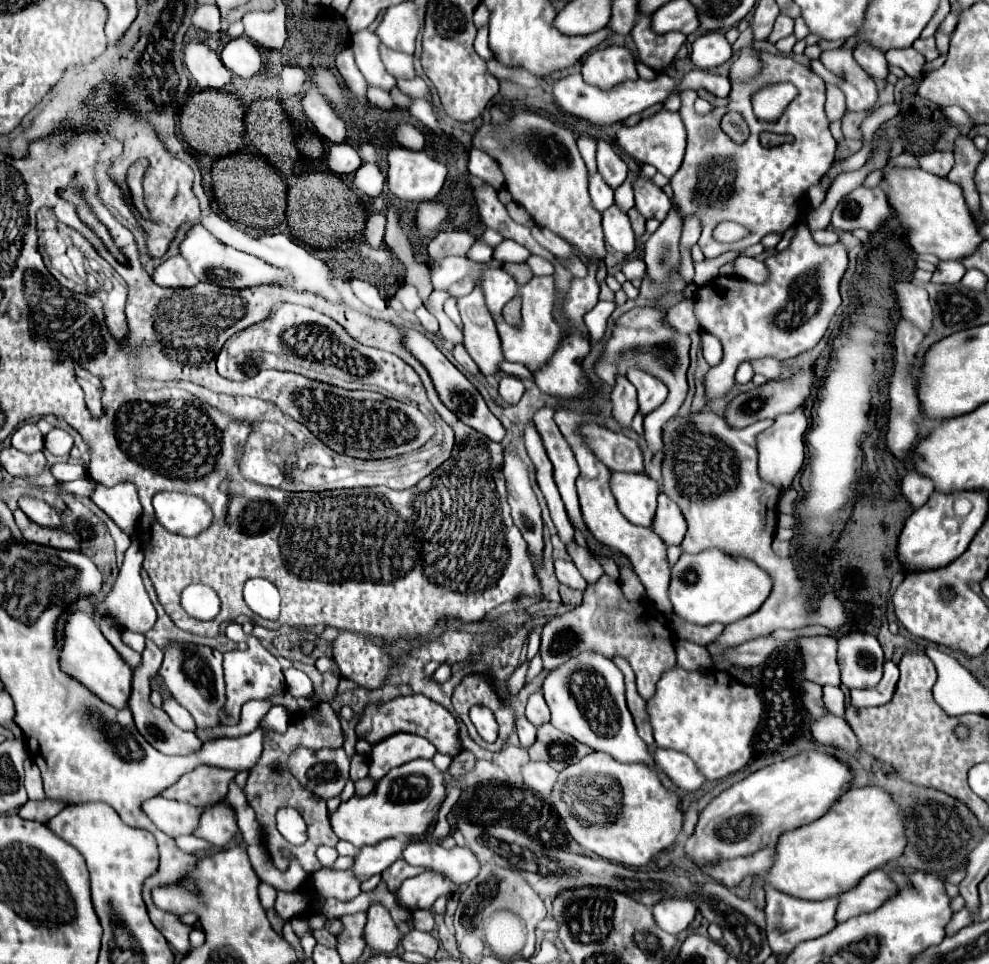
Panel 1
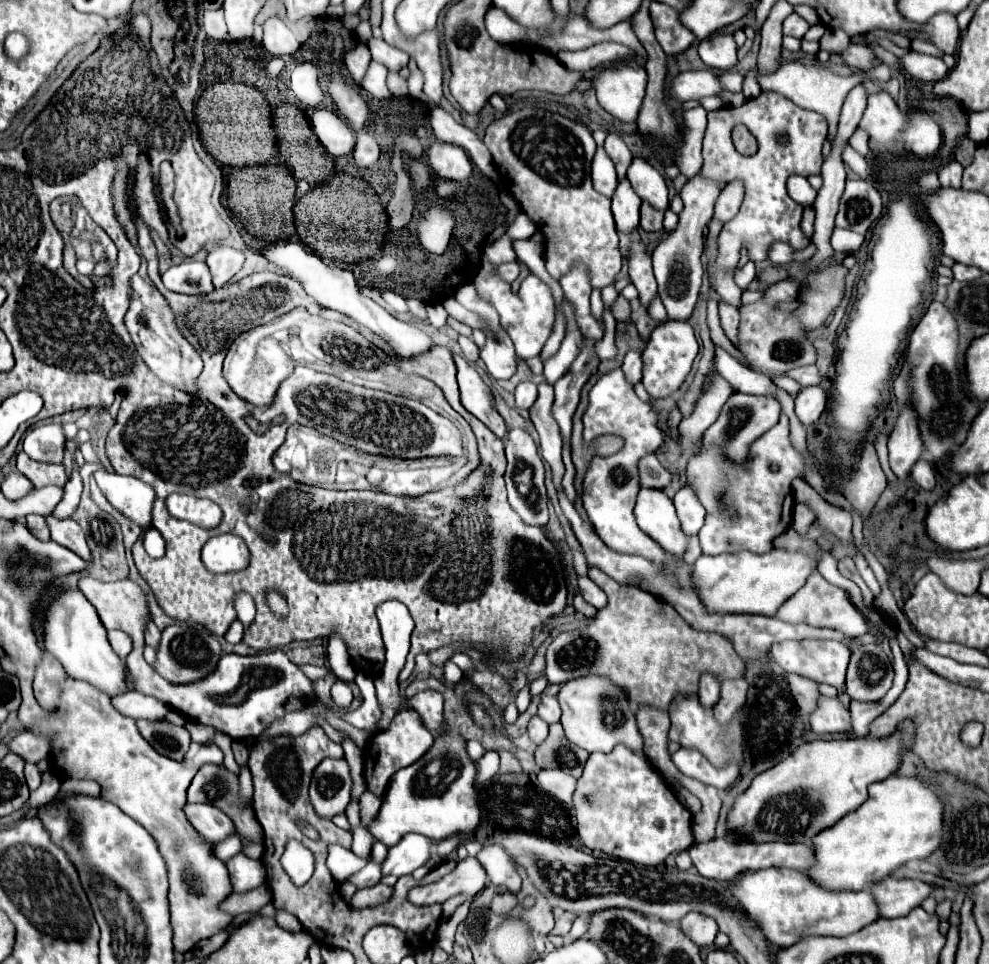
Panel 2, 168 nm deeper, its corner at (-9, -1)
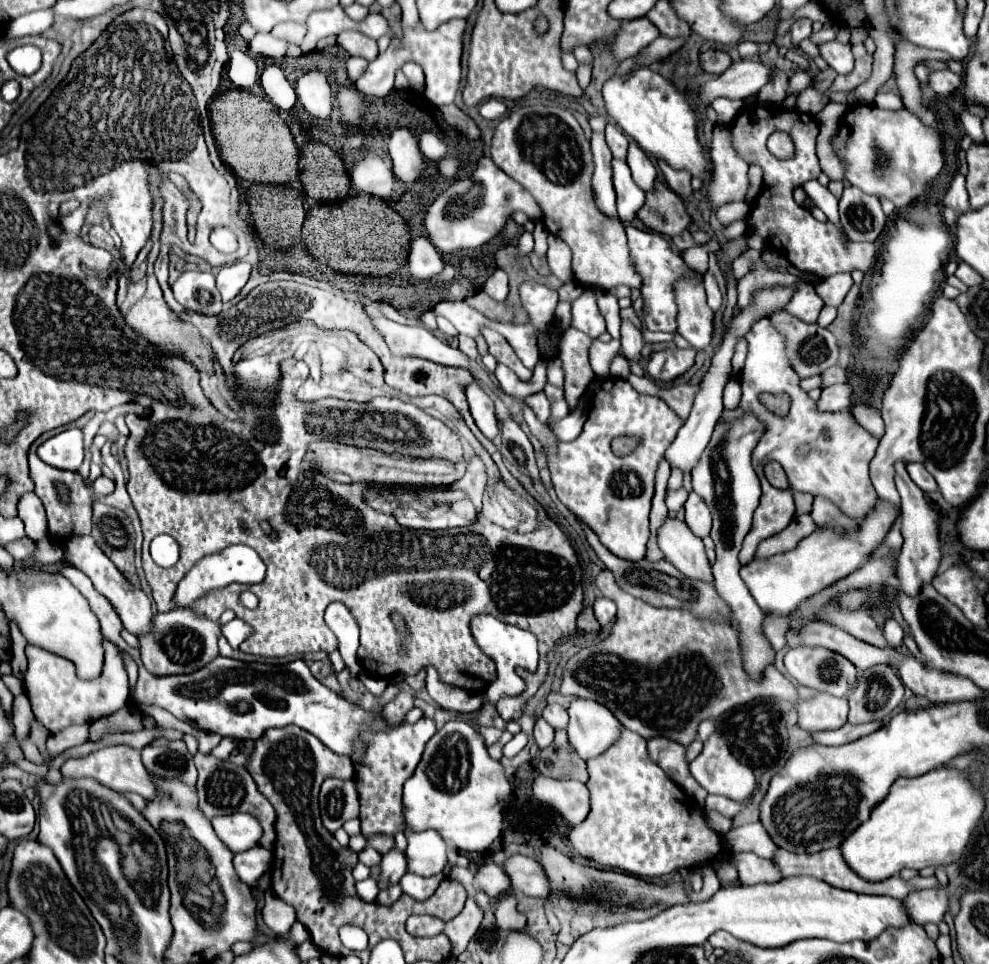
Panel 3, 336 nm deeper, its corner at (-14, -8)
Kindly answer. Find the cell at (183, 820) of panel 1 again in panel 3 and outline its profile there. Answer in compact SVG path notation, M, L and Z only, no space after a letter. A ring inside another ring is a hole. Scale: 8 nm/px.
M233 813L233 815L221 815L213 817L211 825L219 839L233 851L243 853L251 847L255 847L263 835L263 829L255 817L249 813Z

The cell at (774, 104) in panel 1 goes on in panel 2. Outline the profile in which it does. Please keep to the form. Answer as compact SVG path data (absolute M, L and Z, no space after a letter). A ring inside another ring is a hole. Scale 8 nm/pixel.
M790 62L790 64L780 66L774 74L760 76L760 86L762 86L762 90L776 90L776 92L780 92L782 96L790 98L790 100L792 100L794 104L798 104L800 108L806 108L806 110L814 110L814 112L824 114L826 120L828 120L828 126L830 126L830 140L834 140L838 116L840 116L842 104L844 104L844 100L846 100L846 96L848 96L848 90L854 88L856 84L863 82L865 79L873 79L873 77L880 81L888 81L891 78L891 74L890 67L884 63L863 75L852 74L852 76L844 78L844 76L838 76L838 74L834 74L834 72L830 72L830 70L824 70L824 68L802 66L802 64L798 64L798 62Z

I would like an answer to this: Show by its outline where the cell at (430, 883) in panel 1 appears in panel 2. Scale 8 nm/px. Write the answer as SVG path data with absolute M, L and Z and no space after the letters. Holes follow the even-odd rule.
M468 856L460 860L456 868L442 880L412 888L408 892L408 900L418 906L428 906L428 904L442 904L456 894L466 894L474 898L486 884L488 884L486 872L482 870L482 866L478 866L476 858Z

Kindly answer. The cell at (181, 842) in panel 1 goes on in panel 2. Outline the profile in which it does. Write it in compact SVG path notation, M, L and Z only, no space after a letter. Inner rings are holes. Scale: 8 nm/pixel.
M234 834L232 836L228 836L226 840L222 840L222 842L216 842L216 844L212 844L212 850L214 850L214 856L216 858L220 858L222 862L226 862L228 858L232 858L234 854L238 854L240 852L240 840L238 838L234 838Z

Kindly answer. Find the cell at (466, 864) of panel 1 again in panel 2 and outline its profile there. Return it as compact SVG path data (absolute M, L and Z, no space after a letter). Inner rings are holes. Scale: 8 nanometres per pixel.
M494 844L494 846L484 846L478 852L478 862L482 864L482 868L488 874L488 880L492 884L504 884L510 892L516 892L516 868L514 868L514 860L502 850L502 846Z

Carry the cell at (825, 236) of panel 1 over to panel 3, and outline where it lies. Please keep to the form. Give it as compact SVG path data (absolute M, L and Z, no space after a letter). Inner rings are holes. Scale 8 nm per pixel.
M841 273L841 275L831 275L829 279L821 279L821 281L815 281L813 287L817 291L817 295L825 301L825 305L829 307L839 307L843 297L847 295L847 291L851 289L853 285L853 279L851 275L847 273Z

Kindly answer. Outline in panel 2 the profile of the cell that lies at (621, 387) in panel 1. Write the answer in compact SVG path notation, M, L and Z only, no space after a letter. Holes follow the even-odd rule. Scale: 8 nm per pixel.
M630 350L624 356L624 364L622 364L622 372L626 376L626 382L636 386L642 380L642 360L640 360L640 352L638 350Z

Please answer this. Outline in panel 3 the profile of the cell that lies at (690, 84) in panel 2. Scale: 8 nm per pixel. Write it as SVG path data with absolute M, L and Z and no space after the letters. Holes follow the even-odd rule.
M737 61L731 63L719 77L707 81L699 97L707 105L717 99L717 97L727 97L727 99L747 99L751 95L757 95L763 85L769 83L771 79L771 67L763 65L761 61Z

